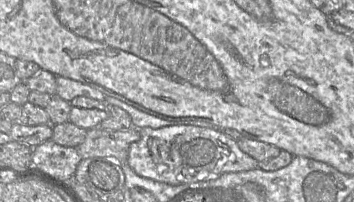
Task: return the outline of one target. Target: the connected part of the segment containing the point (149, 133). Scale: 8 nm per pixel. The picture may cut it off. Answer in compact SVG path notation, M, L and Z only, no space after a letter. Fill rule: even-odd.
M172 125L139 130L140 140L130 146L127 163L145 178L169 185L192 184L228 172L258 168L258 161L243 152L234 139L213 127Z

